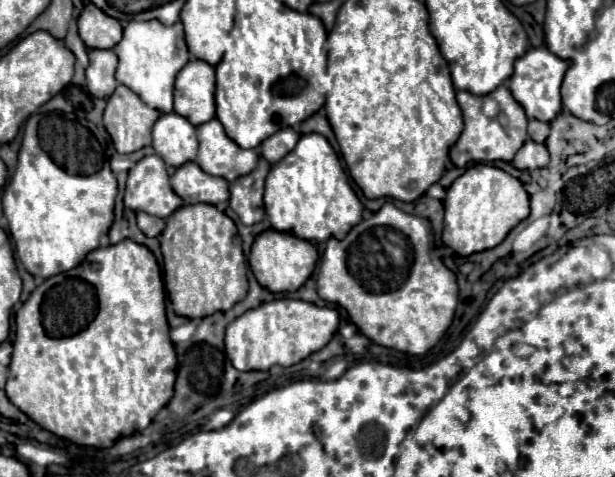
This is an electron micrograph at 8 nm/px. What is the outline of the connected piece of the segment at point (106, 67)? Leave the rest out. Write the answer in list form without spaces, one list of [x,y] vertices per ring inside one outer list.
[[[88,49],[90,65],[86,71],[86,85],[90,95],[94,97],[108,97],[118,87],[114,77],[118,57],[112,49]]]

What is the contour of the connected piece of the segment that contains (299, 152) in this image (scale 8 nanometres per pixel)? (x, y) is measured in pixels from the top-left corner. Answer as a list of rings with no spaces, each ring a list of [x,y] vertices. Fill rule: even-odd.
[[[320,133],[302,135],[294,151],[272,165],[265,180],[263,199],[274,229],[316,243],[324,243],[328,237],[344,239],[346,233],[362,221],[364,211],[360,199],[350,187],[336,151]]]

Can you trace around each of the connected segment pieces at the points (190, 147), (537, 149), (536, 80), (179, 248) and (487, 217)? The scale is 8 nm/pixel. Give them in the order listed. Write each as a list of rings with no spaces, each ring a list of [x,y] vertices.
[[[164,113],[154,123],[152,147],[170,167],[194,161],[198,153],[196,127],[192,127],[192,123],[188,123],[182,115]]]
[[[528,139],[520,151],[516,153],[512,165],[516,169],[538,169],[538,167],[544,167],[548,163],[548,149],[546,145],[540,145],[540,143],[534,143],[532,139]]]
[[[538,47],[538,49],[530,49],[526,51],[516,63],[514,63],[514,75],[508,81],[508,87],[514,95],[514,99],[524,107],[528,119],[540,119],[540,121],[552,121],[560,111],[562,111],[562,103],[560,103],[560,83],[564,79],[564,73],[570,65],[552,55],[546,47]]]
[[[184,205],[166,219],[168,239],[162,239],[164,289],[176,315],[196,319],[216,311],[228,311],[248,291],[242,239],[234,221],[214,205]]]
[[[486,163],[468,167],[466,173],[448,187],[444,207],[446,215],[442,243],[464,257],[500,245],[506,235],[530,215],[528,193],[524,185],[506,171]]]

